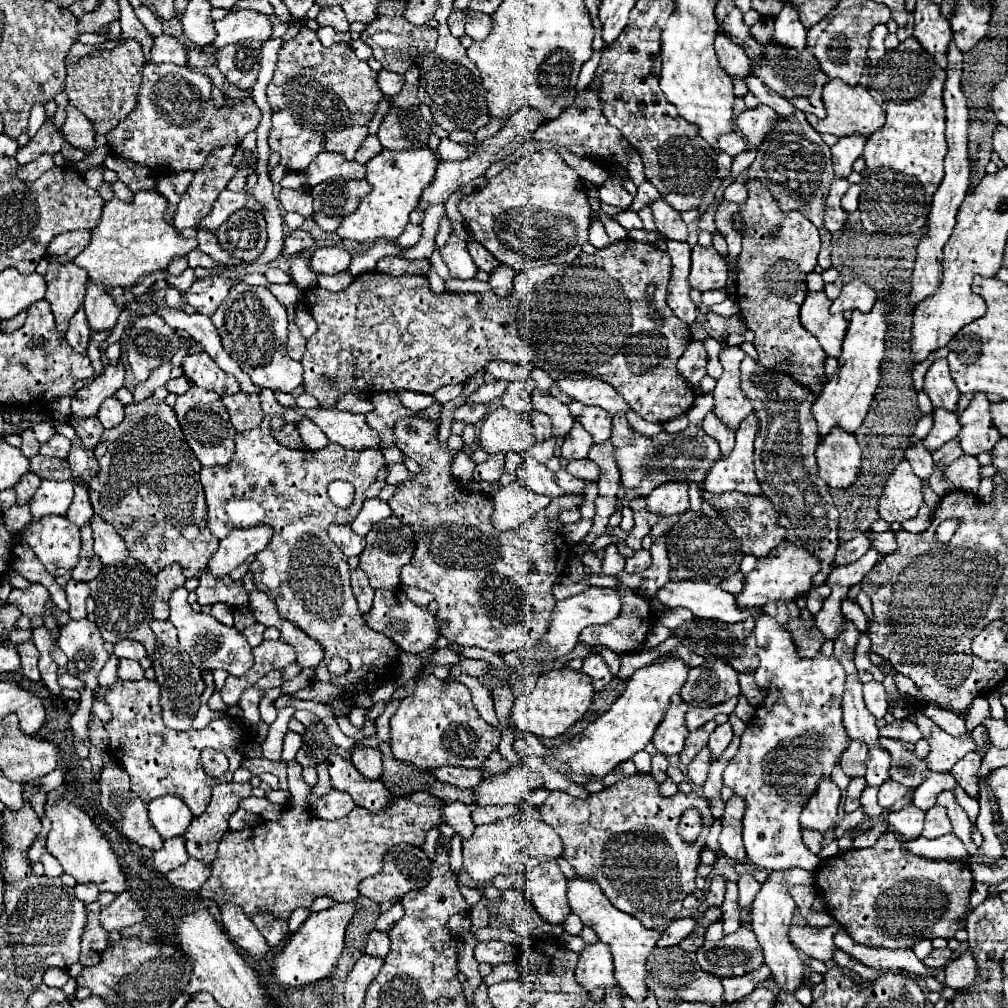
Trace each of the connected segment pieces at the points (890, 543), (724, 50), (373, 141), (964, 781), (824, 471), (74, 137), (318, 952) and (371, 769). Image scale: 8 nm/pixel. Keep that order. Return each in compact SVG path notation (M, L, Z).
M892 530L876 536L868 536L872 540L872 546L880 550L880 554L890 554L896 550L896 534Z
M718 30L714 46L716 46L718 58L720 58L720 66L730 74L730 78L734 78L734 76L742 76L744 78L750 72L748 54L724 30Z
M368 136L364 142L362 142L362 148L356 152L356 160L360 164L366 164L374 154L378 154L382 150L382 144L378 142L376 136Z
M968 752L964 758L960 758L952 766L952 776L956 782L968 792L968 796L978 798L978 770L980 770L982 758L976 752Z
M836 426L816 446L818 478L822 478L830 488L848 488L856 480L856 476L860 472L860 456L862 456L862 452L860 452L860 446L858 446L854 434L838 430L838 426Z
M70 102L66 106L66 122L62 126L62 134L72 146L82 148L86 152L90 152L94 146L94 128L80 110L70 106Z
M338 902L328 910L310 914L308 920L298 928L298 932L290 934L286 946L278 954L274 954L270 962L272 976L278 980L278 984L284 988L302 988L326 978L342 954L344 932L352 918L352 912L354 902Z
M354 748L352 762L356 770L370 780L378 780L382 776L382 752L376 748Z

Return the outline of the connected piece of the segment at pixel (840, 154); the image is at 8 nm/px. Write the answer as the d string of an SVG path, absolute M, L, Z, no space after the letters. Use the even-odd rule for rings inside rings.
M852 134L852 136L844 136L840 138L834 146L832 146L832 160L834 160L834 172L838 176L848 176L852 172L852 164L862 156L866 144L866 136L862 134Z

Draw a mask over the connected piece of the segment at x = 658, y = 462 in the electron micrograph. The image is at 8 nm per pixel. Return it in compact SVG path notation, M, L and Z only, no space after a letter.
M712 392L706 396L698 396L694 406L688 412L688 428L678 432L678 434L668 434L668 432L660 432L654 438L642 438L640 434L636 434L628 422L624 414L614 414L612 420L612 438L610 442L616 448L616 462L622 474L622 486L628 488L636 488L640 496L648 496L656 486L664 484L664 482L672 482L672 480L680 480L680 482L704 482L706 474L710 472L710 468L714 466L714 462L720 456L720 446L718 440L708 436L702 428L702 420L704 416L714 408L714 398Z

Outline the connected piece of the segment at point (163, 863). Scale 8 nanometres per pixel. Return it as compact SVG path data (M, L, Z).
M172 838L172 840L164 840L162 850L156 850L152 854L152 866L156 872L170 872L182 864L186 864L188 860L188 852L186 852L186 840L184 838Z

